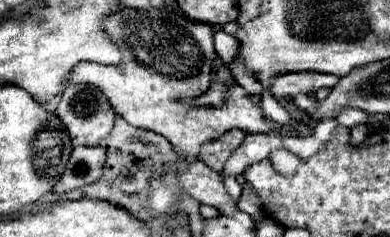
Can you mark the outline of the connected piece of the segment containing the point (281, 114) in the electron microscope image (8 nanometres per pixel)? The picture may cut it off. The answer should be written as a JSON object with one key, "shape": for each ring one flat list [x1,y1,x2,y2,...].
{"shape":[[265,86,265,92,263,92,263,96,261,96,261,106,263,106,263,110,267,112,267,116,269,116,273,122,281,122,283,126,291,122,289,112,271,96,269,86]]}

